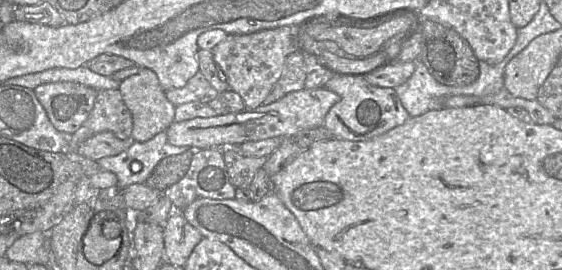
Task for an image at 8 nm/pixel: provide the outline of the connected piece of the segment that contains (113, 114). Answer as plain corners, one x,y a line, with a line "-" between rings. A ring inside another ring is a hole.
118,89
97,91
93,109
87,120
69,135
67,151
76,152
87,139
100,132
112,132
120,140
132,135
133,118

